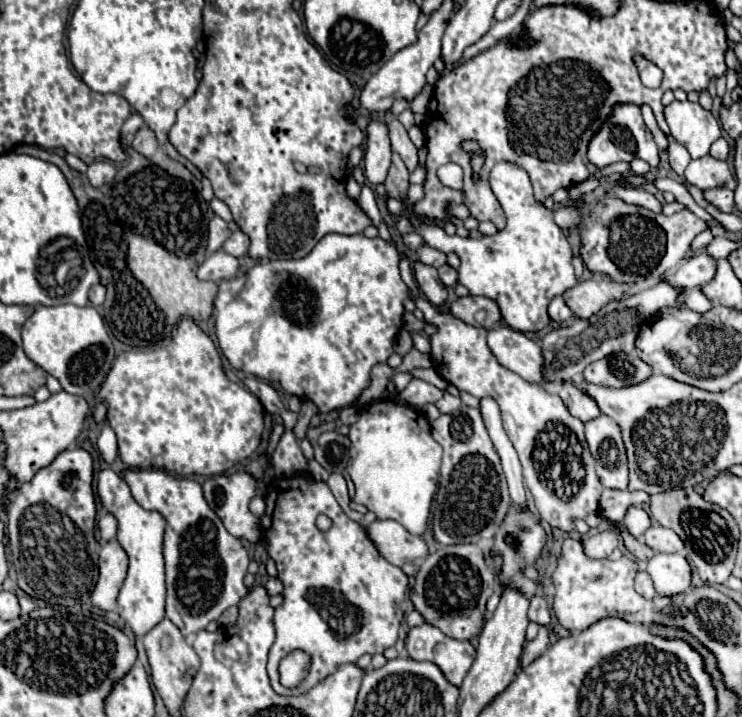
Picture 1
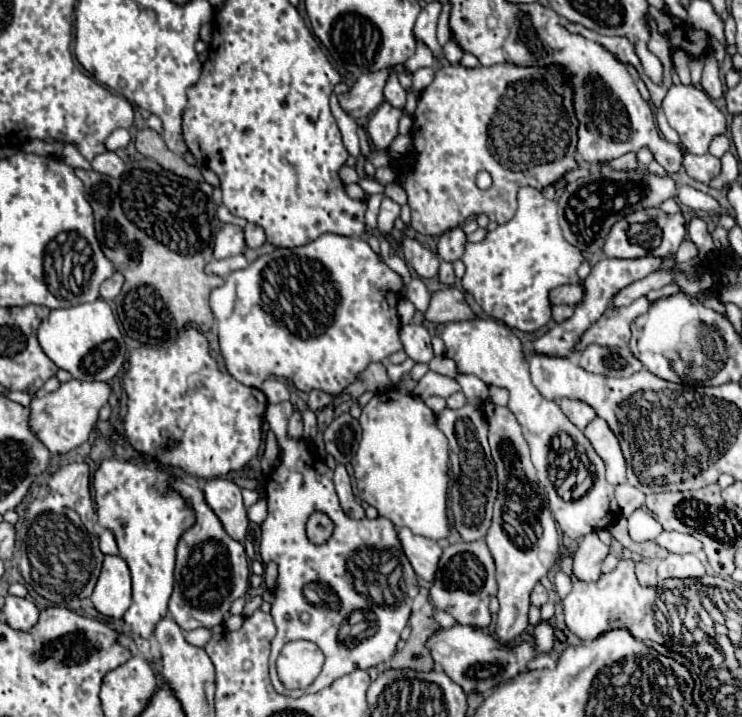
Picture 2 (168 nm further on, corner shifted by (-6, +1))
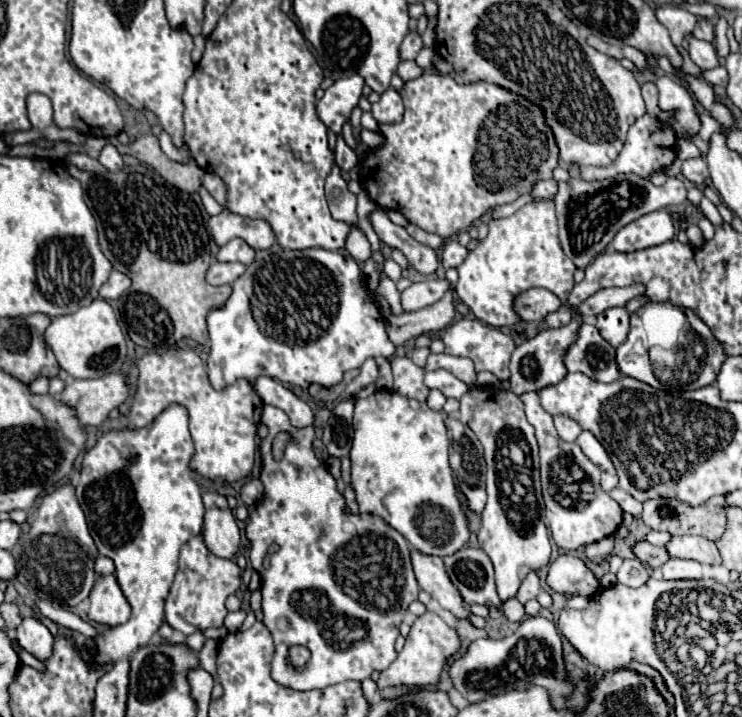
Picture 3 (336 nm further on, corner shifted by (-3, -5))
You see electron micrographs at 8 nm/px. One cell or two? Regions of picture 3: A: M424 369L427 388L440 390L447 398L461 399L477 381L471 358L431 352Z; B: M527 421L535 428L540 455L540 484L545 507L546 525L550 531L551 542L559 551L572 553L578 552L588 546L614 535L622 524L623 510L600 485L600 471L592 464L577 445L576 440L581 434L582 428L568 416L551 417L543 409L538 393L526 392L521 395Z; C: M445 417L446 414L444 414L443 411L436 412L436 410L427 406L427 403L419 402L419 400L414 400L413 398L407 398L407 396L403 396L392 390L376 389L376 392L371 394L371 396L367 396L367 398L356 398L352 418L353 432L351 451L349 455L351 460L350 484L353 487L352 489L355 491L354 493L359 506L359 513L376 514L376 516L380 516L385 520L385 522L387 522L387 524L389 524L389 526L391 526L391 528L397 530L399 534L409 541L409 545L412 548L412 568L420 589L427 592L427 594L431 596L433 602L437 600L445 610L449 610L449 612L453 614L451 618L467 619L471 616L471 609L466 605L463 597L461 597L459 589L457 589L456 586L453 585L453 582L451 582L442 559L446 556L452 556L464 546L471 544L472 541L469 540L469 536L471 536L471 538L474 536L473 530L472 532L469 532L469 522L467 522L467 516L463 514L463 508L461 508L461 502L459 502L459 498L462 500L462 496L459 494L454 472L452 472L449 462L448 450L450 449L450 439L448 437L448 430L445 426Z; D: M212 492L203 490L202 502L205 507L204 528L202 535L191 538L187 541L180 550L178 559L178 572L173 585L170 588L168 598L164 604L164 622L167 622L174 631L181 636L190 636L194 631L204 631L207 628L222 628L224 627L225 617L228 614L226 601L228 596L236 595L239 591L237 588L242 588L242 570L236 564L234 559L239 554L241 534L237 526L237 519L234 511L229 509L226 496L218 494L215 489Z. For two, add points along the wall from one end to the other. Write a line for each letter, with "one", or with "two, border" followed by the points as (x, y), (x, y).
A: two, border (425, 371), (444, 368), (470, 386)
B: two, border (553, 417), (552, 422), (557, 435), (564, 441), (575, 442)
C: two, border (412, 549), (421, 553), (438, 555), (441, 558)
D: two, border (202, 535), (204, 544), (212, 553), (218, 557), (233, 558)

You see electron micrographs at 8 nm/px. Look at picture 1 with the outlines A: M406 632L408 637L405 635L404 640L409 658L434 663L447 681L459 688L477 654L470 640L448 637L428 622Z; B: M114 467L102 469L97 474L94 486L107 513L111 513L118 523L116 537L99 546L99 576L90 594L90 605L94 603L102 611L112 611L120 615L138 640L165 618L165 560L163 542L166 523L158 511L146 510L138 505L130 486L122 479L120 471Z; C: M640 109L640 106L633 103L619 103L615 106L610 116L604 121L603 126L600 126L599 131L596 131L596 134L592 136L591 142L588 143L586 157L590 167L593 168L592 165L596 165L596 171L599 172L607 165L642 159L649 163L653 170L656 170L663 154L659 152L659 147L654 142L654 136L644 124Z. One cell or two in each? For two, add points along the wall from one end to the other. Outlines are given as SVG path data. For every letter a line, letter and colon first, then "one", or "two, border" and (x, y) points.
A: one
B: two, border (114, 538), (121, 546), (128, 561), (126, 575), (118, 591), (115, 613)
C: one

